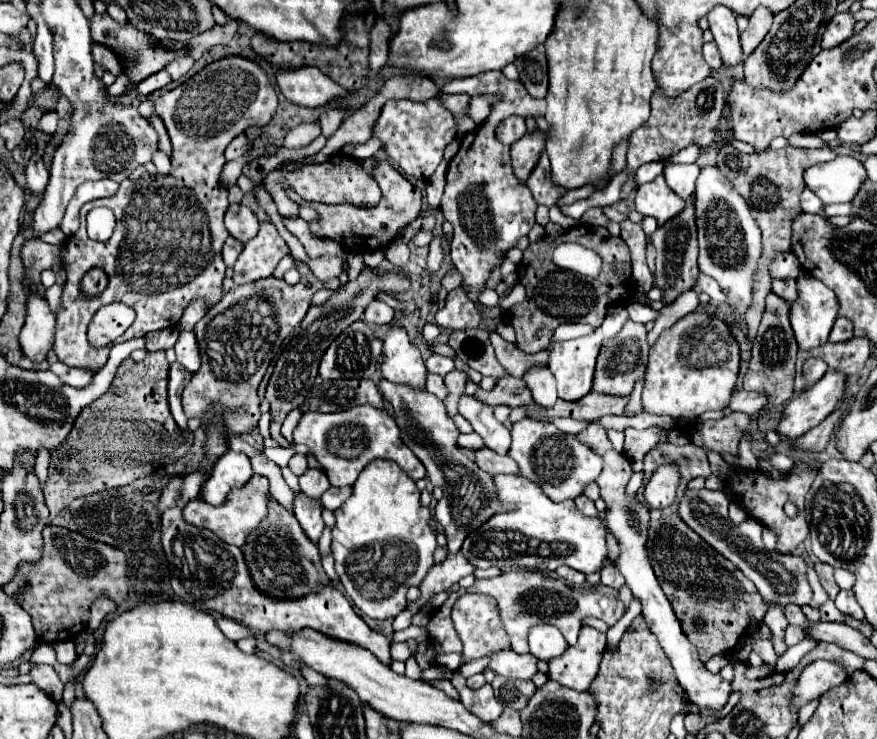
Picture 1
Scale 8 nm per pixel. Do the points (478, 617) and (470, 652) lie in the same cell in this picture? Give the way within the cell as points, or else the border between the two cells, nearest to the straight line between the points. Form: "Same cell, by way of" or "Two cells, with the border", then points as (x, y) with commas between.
Same cell, by way of (474, 635)

